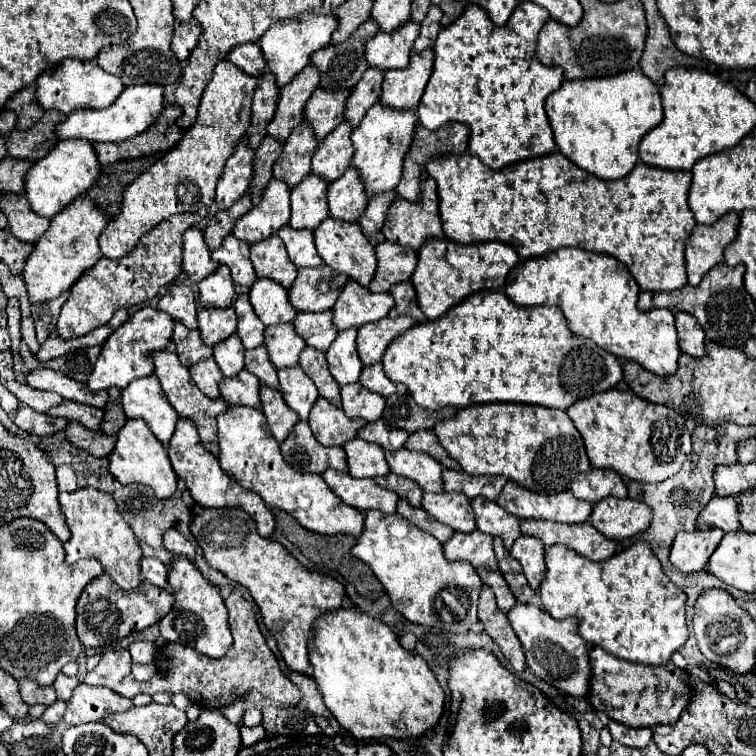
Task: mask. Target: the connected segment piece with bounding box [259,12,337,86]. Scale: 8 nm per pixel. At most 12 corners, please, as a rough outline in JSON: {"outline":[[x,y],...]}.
{"outline":[[303,12],[259,40],[277,86],[331,42],[335,14]]}

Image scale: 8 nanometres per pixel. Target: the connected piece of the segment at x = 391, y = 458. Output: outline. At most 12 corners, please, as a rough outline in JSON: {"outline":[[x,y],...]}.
{"outline":[[385,452],[393,474],[425,492],[443,490],[443,468],[429,454]]}

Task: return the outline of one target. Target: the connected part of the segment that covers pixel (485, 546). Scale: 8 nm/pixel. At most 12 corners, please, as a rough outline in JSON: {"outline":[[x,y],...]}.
{"outline":[[455,532],[443,554],[475,568],[497,570],[493,536]]}

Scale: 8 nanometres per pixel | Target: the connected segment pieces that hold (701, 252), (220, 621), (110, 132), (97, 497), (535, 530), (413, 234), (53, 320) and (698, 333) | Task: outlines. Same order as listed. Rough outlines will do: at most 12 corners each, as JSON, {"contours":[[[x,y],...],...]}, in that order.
{"contours":[[[739,214],[695,226],[685,260],[691,286],[723,262],[735,240]],[[189,558],[169,572],[175,604],[159,622],[167,642],[223,658],[227,608]],[[163,86],[125,88],[105,110],[75,110],[59,138],[123,142],[163,110]],[[95,488],[59,494],[65,562],[97,558],[119,588],[141,584],[141,546]],[[521,520],[543,546],[563,544],[589,560],[607,560],[615,542],[589,522]],[[423,172],[419,202],[397,198],[383,234],[419,250],[445,238],[437,184]],[[63,292],[53,300],[31,304],[39,344],[55,332]],[[675,314],[679,346],[685,354],[705,354],[705,334],[691,314]]]}

